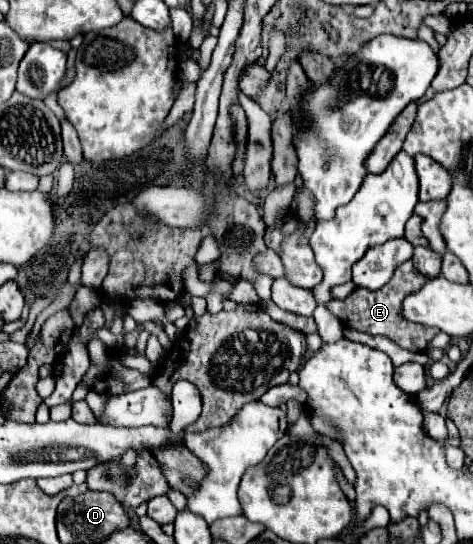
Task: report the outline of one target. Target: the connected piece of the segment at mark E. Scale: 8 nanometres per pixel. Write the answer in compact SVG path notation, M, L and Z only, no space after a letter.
M408 260L408 262L404 262L404 264L400 264L396 268L394 276L390 278L390 282L384 288L374 290L374 292L366 290L366 288L356 288L346 300L330 300L326 306L348 328L354 328L354 330L360 330L360 332L368 332L368 334L374 334L374 336L388 336L398 346L402 346L402 348L406 348L410 352L424 352L426 346L428 346L428 342L440 330L408 322L408 320L404 320L400 316L400 306L402 306L404 296L408 296L410 292L416 292L424 282L426 282L426 278L420 272L416 272L416 268L412 266L412 262Z

